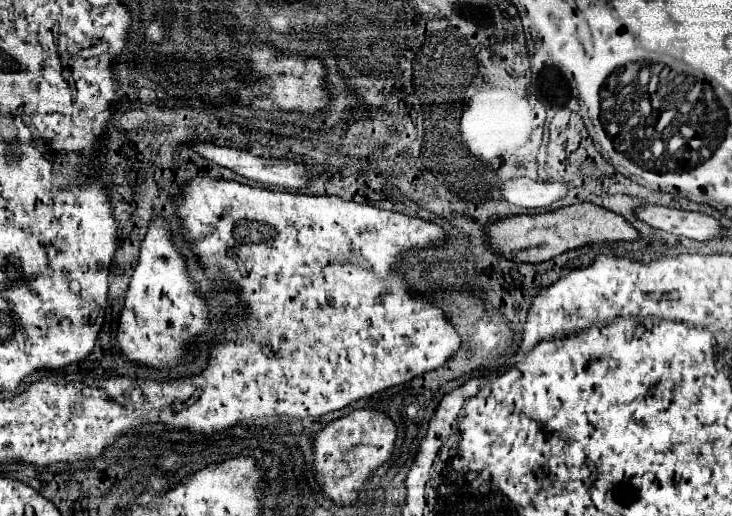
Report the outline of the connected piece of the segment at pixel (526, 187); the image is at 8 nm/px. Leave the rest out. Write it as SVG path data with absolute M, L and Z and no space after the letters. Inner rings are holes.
M513 178L501 186L501 194L505 196L505 200L525 210L545 208L557 202L567 190L569 188L563 182L539 182L531 178Z

